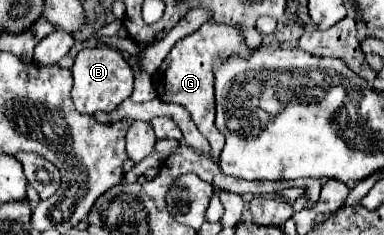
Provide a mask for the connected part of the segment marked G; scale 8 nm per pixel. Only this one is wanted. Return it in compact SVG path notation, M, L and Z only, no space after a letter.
M203 23L195 33L183 37L181 41L177 41L173 45L173 49L169 51L169 55L165 57L163 65L161 65L161 79L157 85L157 93L159 99L163 101L171 101L177 105L183 105L185 109L189 109L195 125L199 127L199 131L203 133L203 137L207 137L209 145L211 145L211 159L217 161L219 153L225 145L225 137L217 131L215 127L215 73L213 73L213 65L215 61L223 61L229 59L231 55L243 55L247 59L247 55L251 55L251 49L245 43L245 37L241 35L241 31L233 25L217 25L217 23Z

